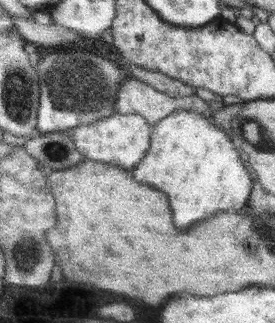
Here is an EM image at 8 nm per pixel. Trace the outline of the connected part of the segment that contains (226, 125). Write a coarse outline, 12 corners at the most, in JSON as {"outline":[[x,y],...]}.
{"outline":[[128,77],[120,80],[114,111],[138,114],[150,126],[178,109],[196,110],[232,134],[232,107],[212,112],[197,93],[169,96]]}

